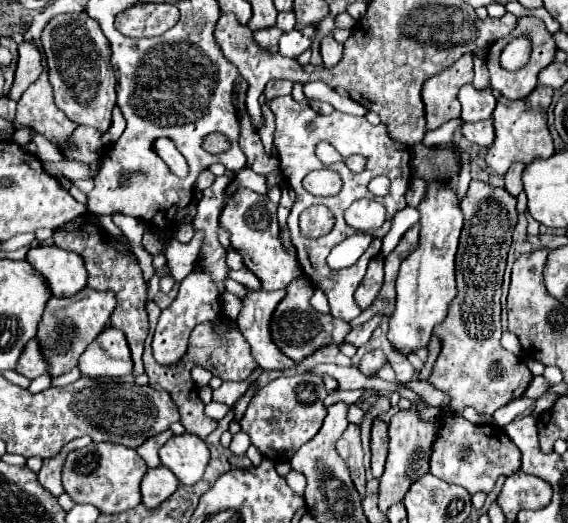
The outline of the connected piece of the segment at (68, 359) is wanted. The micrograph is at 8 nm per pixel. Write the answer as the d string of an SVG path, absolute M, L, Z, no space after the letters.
M91 288L79 290L69 298L51 296L45 304L45 314L37 328L37 340L41 346L41 354L45 354L45 362L49 362L49 376L61 376L77 366L79 356L85 348L99 336L99 332L109 324L109 316L115 310L115 294L97 292Z

